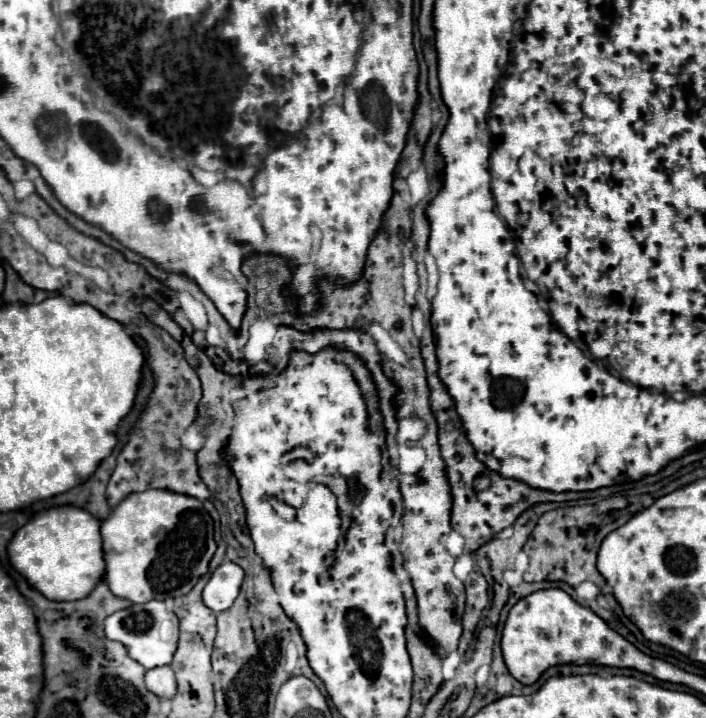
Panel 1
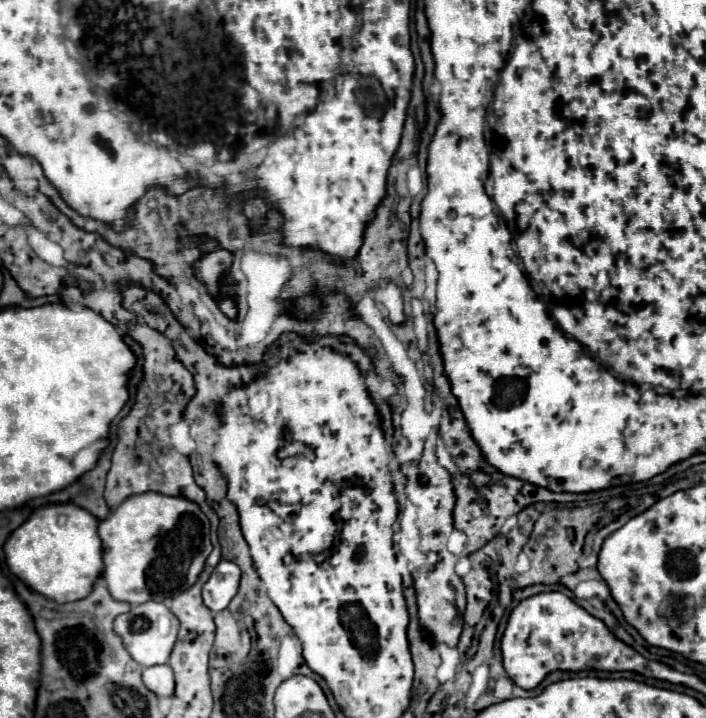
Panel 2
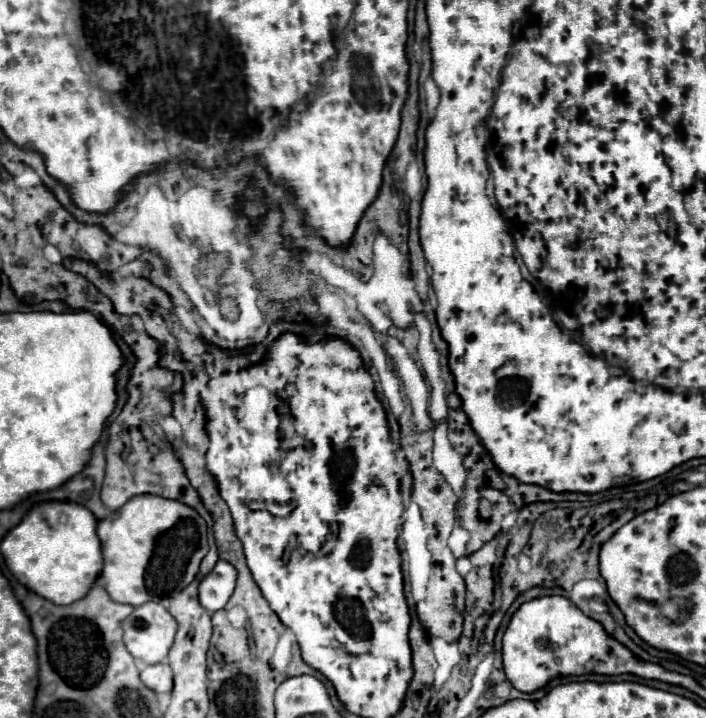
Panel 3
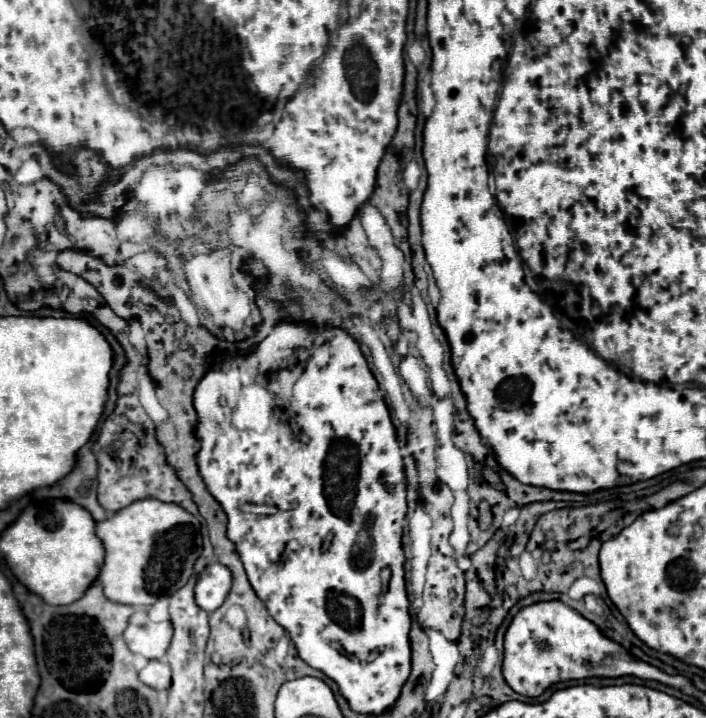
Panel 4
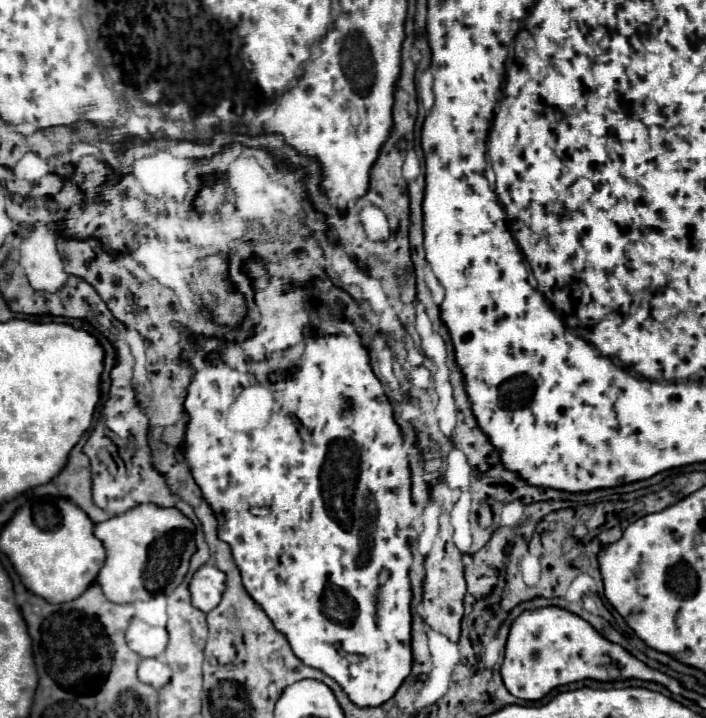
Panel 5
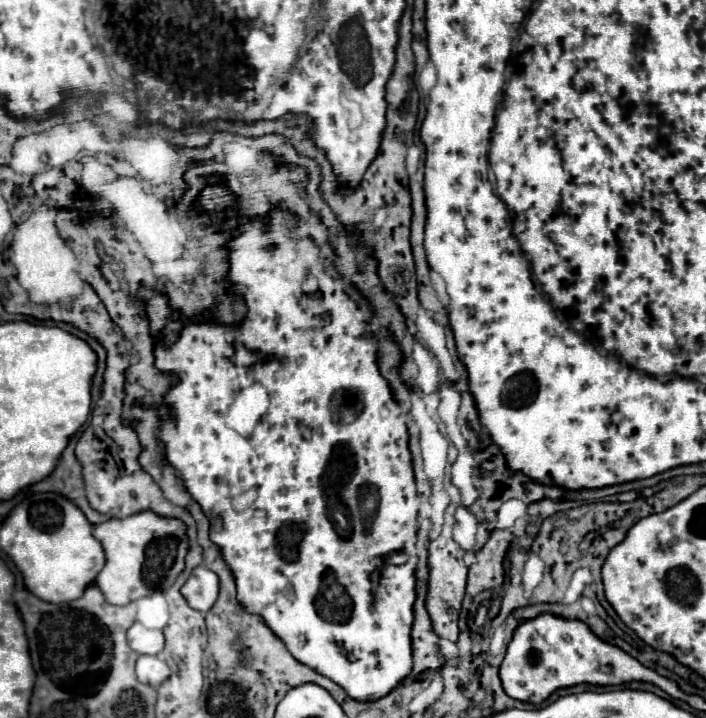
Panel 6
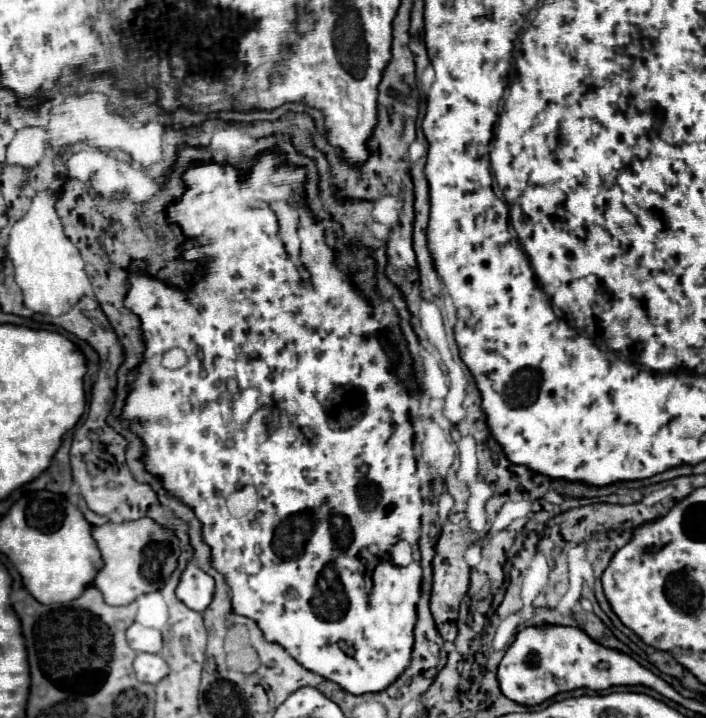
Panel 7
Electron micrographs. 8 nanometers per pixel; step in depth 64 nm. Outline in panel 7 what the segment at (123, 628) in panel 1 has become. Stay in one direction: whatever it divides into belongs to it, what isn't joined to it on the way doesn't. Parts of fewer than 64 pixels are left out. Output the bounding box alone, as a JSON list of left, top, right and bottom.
[126,622,162,654]

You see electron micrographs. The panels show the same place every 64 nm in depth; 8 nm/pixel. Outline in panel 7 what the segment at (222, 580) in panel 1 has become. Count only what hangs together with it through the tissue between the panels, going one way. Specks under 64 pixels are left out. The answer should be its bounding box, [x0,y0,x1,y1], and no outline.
[176,562,214,612]

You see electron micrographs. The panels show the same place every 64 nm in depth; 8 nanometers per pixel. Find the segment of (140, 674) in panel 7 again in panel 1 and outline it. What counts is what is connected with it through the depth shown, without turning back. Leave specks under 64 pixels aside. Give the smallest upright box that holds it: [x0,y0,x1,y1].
[146,666,176,698]

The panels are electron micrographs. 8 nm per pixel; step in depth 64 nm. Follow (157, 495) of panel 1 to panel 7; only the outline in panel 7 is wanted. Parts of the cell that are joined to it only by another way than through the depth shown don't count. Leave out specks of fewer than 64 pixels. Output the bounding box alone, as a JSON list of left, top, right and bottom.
[92,518,180,606]

